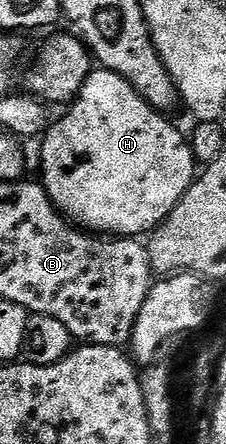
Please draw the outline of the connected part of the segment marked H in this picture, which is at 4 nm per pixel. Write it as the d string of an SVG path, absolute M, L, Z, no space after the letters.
M92 70L75 102L65 111L68 112L43 136L39 169L39 174L44 175L42 186L57 211L75 226L104 237L144 237L155 232L198 175L198 164L185 132L183 135L168 120L171 118L152 108L116 71Z

